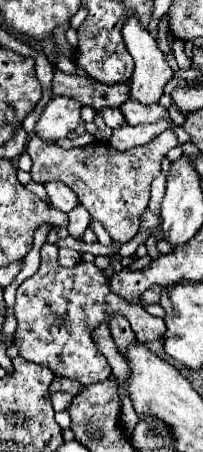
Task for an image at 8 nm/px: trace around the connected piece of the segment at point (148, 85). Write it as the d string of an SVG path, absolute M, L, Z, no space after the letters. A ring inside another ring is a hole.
M136 16L128 18L128 22L122 28L122 34L128 52L136 62L130 98L142 104L154 104L160 100L164 86L172 80L174 70L166 64L164 54L156 46L156 40L138 22Z

